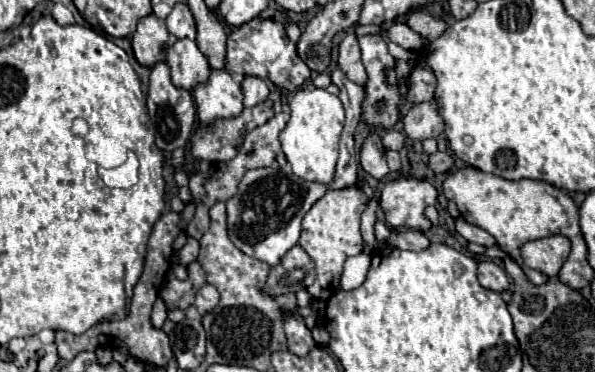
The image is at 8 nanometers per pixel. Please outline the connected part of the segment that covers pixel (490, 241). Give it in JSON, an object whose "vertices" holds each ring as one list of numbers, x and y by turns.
{"vertices":[[462,216,456,220,456,230,458,230,458,234,462,234,468,242,480,244,480,246,484,246,484,248,490,248,490,246,496,244,496,240,494,240,488,232,482,232,482,228,468,224]]}

